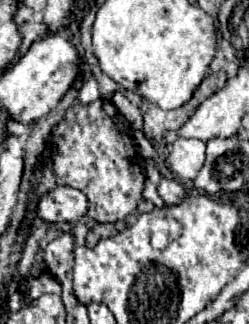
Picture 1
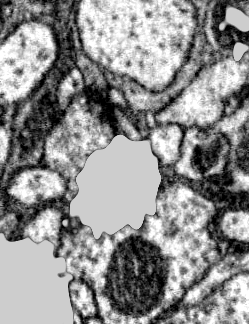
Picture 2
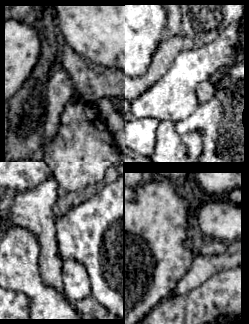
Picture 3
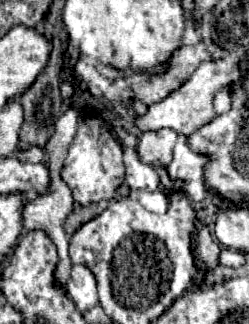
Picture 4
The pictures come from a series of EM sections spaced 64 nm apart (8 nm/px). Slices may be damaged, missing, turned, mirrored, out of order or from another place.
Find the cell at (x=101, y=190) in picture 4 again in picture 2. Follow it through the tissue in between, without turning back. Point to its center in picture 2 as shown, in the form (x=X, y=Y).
(x=83, y=148)

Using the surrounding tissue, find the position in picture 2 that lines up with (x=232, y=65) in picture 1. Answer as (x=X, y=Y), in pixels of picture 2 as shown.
(x=217, y=51)

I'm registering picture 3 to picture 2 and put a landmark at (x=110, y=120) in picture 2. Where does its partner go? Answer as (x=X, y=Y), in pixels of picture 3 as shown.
(x=100, y=115)

